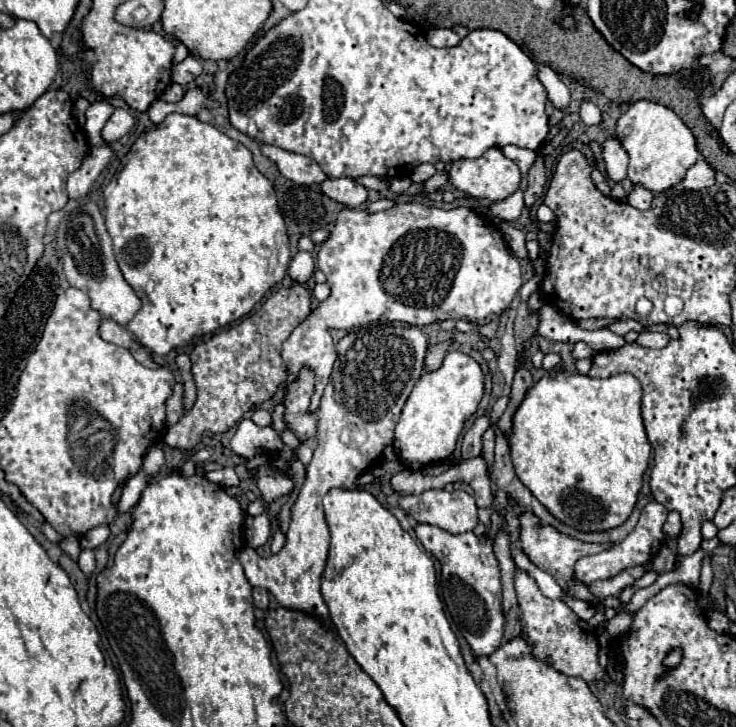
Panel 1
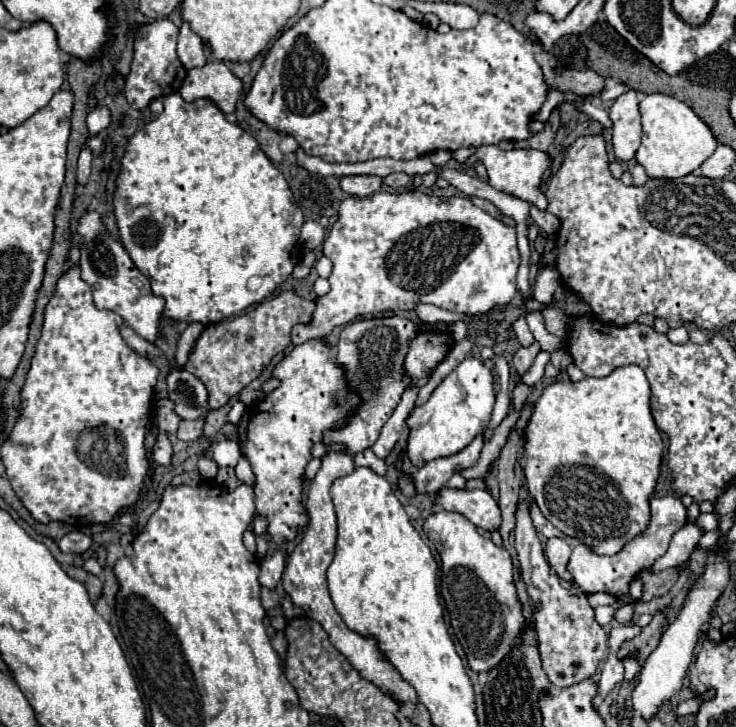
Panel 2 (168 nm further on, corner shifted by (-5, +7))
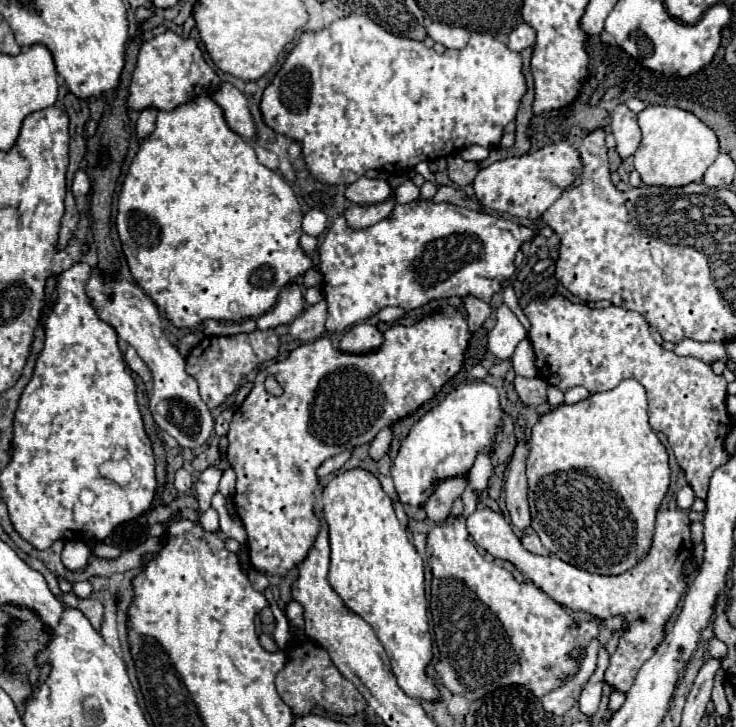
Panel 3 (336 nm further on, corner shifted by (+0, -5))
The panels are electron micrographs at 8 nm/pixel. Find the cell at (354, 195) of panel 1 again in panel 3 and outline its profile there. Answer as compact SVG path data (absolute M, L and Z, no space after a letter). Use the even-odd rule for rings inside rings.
M358 178L354 184L350 184L344 192L344 196L352 202L352 204L358 204L358 206L366 206L366 204L378 204L378 202L384 202L386 198L390 198L392 190L388 186L386 180L380 180L380 178Z

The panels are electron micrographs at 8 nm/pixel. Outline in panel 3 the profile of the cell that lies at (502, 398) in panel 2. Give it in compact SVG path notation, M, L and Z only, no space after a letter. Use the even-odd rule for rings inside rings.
M480 452L468 472L468 486L462 494L464 512L460 516L450 514L446 522L432 526L428 532L428 562L432 568L430 614L440 650L436 670L452 694L468 700L478 700L508 684L526 686L536 698L542 698L578 672L576 660L568 654L576 646L586 648L588 642L598 636L598 624L596 620L584 620L580 626L574 626L574 618L540 588L534 584L518 584L508 570L486 562L478 554L470 542L466 518L476 510L490 476L490 454Z

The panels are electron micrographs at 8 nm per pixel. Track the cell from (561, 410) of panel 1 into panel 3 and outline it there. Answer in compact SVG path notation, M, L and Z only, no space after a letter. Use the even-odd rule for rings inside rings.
M622 380L608 392L596 392L582 402L562 402L546 410L532 428L526 464L532 528L560 560L594 574L616 576L646 556L652 544L654 518L670 484L668 452L650 430L646 410L644 386L636 380Z

